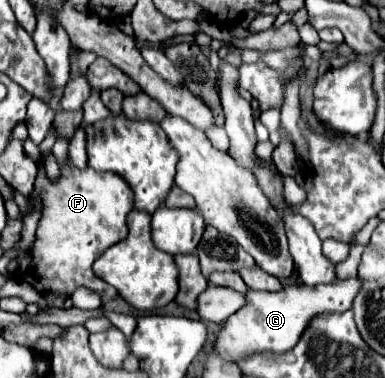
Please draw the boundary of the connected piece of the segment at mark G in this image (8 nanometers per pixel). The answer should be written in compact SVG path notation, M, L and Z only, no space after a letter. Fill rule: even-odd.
M359 276L347 278L347 280L335 280L331 284L317 284L317 286L305 286L305 284L293 284L285 286L279 292L255 292L247 290L245 304L241 310L237 310L225 326L217 332L213 340L213 348L225 362L239 362L243 358L249 358L257 352L285 352L297 344L309 322L317 316L325 314L341 314L345 310L351 310L355 296L361 290L363 280Z

